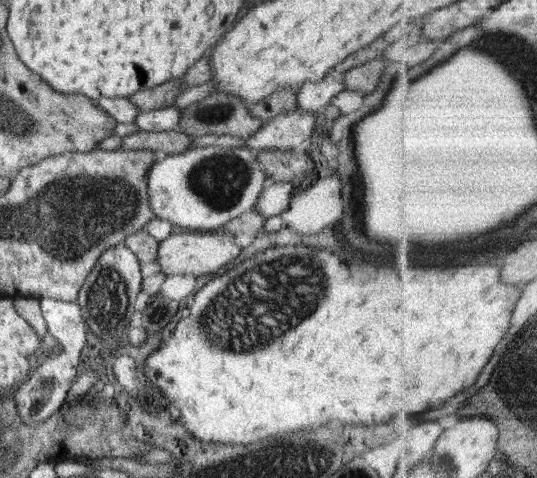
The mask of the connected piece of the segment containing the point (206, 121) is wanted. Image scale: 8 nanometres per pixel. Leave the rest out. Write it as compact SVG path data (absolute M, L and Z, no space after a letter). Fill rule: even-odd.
M216 91L209 96L182 108L180 116L180 124L177 126L177 131L188 134L188 136L196 138L205 135L228 135L247 140L254 133L260 131L266 121L262 121L257 117L249 114L249 106L243 99Z

